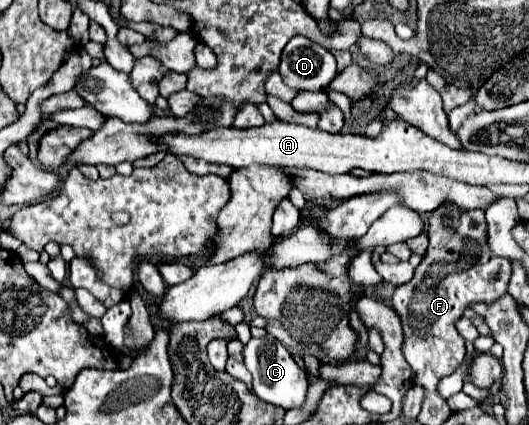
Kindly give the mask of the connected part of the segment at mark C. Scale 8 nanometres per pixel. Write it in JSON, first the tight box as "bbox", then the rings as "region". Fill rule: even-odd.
{"bbox":[244,336,308,408],"region":[[[262,336],[262,338],[252,338],[248,344],[244,344],[244,366],[252,374],[252,388],[254,394],[280,408],[296,408],[302,406],[306,400],[306,390],[308,390],[308,378],[306,372],[296,364],[296,360],[286,352],[286,348],[274,340],[272,336]]]}

